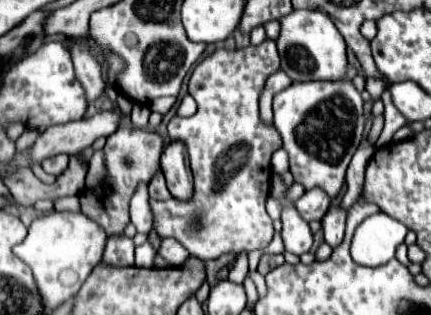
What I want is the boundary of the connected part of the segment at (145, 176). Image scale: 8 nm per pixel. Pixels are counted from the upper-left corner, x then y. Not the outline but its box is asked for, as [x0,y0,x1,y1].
[80,129,162,235]

